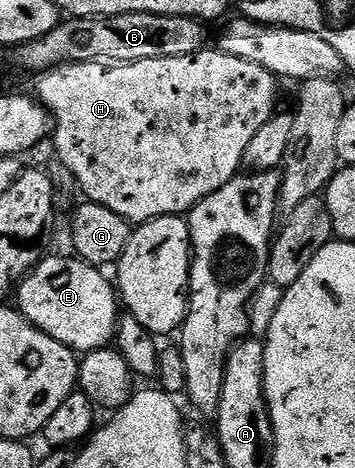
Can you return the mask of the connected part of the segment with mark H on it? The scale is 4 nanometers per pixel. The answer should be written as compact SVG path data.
M204 49L195 55L185 57L165 57L164 59L150 59L136 63L67 63L63 67L55 67L34 76L35 91L40 103L51 112L53 120L53 136L56 143L58 162L64 163L75 174L83 191L90 202L105 205L105 209L113 209L115 213L125 217L128 223L138 225L147 223L157 217L166 215L186 216L209 193L217 193L221 185L225 185L236 175L240 174L244 166L247 150L254 135L277 113L275 102L279 99L280 80L269 69L257 65L253 61L245 61L241 57L233 57L222 49Z

